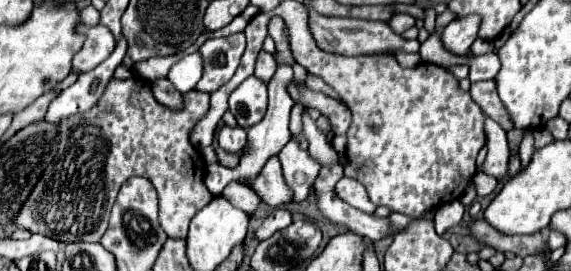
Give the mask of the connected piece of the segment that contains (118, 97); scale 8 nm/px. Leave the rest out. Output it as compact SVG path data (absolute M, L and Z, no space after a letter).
M112 79L90 113L74 115L60 121L60 145L54 161L44 169L44 177L38 181L32 197L24 203L20 217L16 217L16 227L26 227L32 233L40 233L58 241L70 241L70 231L74 231L76 241L100 241L108 229L108 217L112 203L120 191L120 185L132 175L140 175L152 181L160 199L160 225L172 239L184 239L188 233L190 219L204 209L212 195L204 185L206 163L200 151L190 143L190 131L210 109L210 93L188 91L182 95L182 107L170 109L160 105L152 95L152 83L142 79Z

